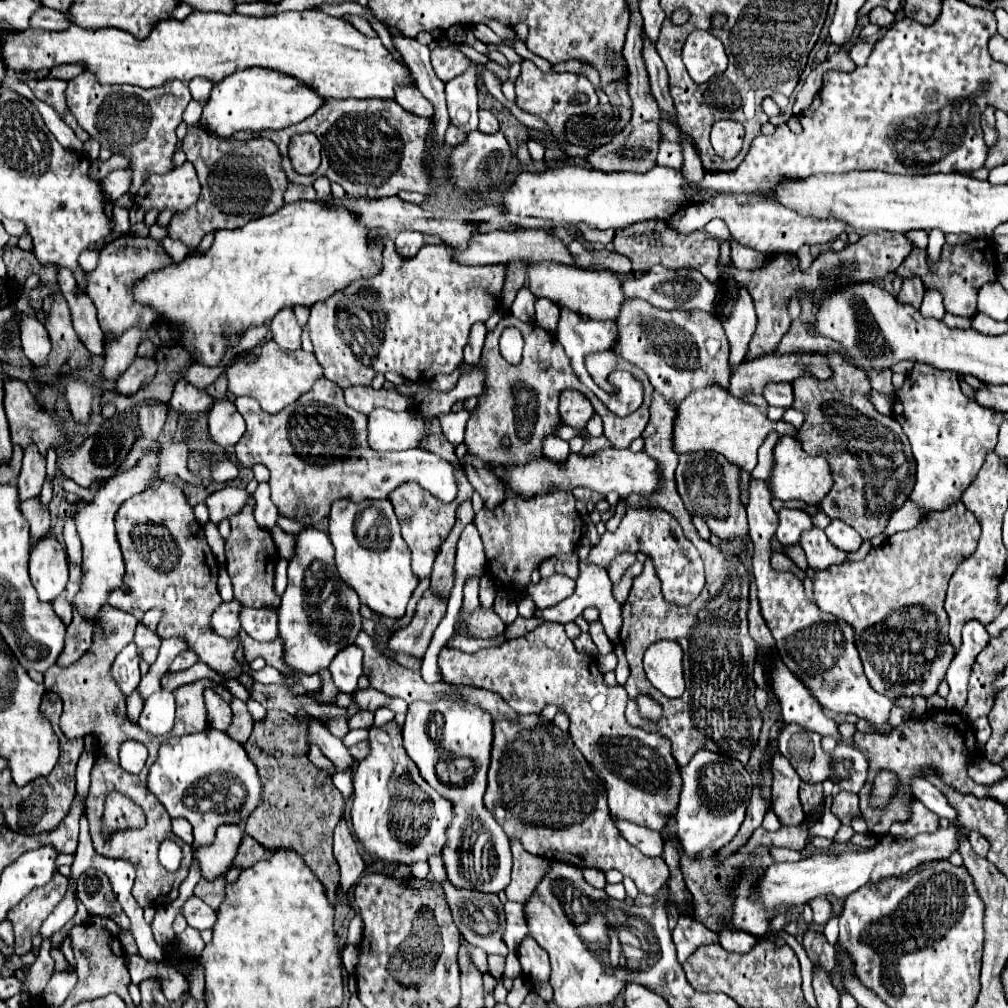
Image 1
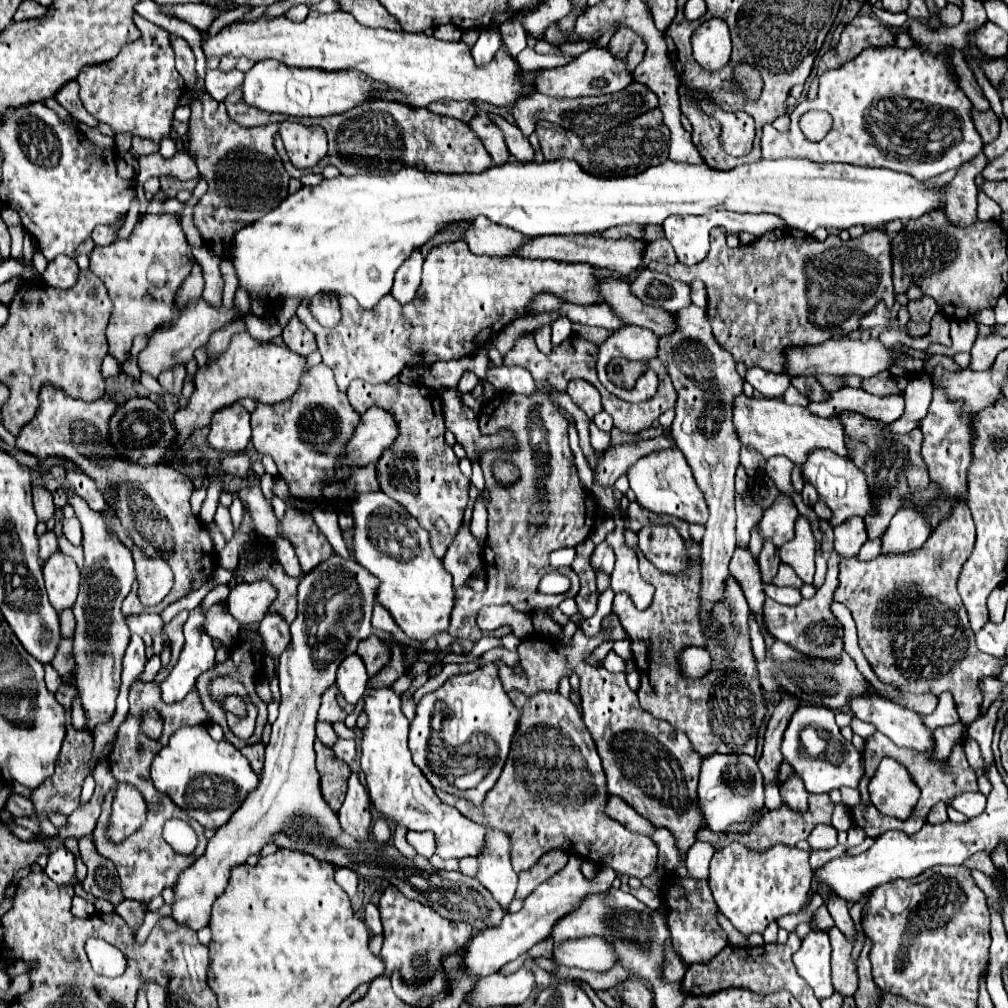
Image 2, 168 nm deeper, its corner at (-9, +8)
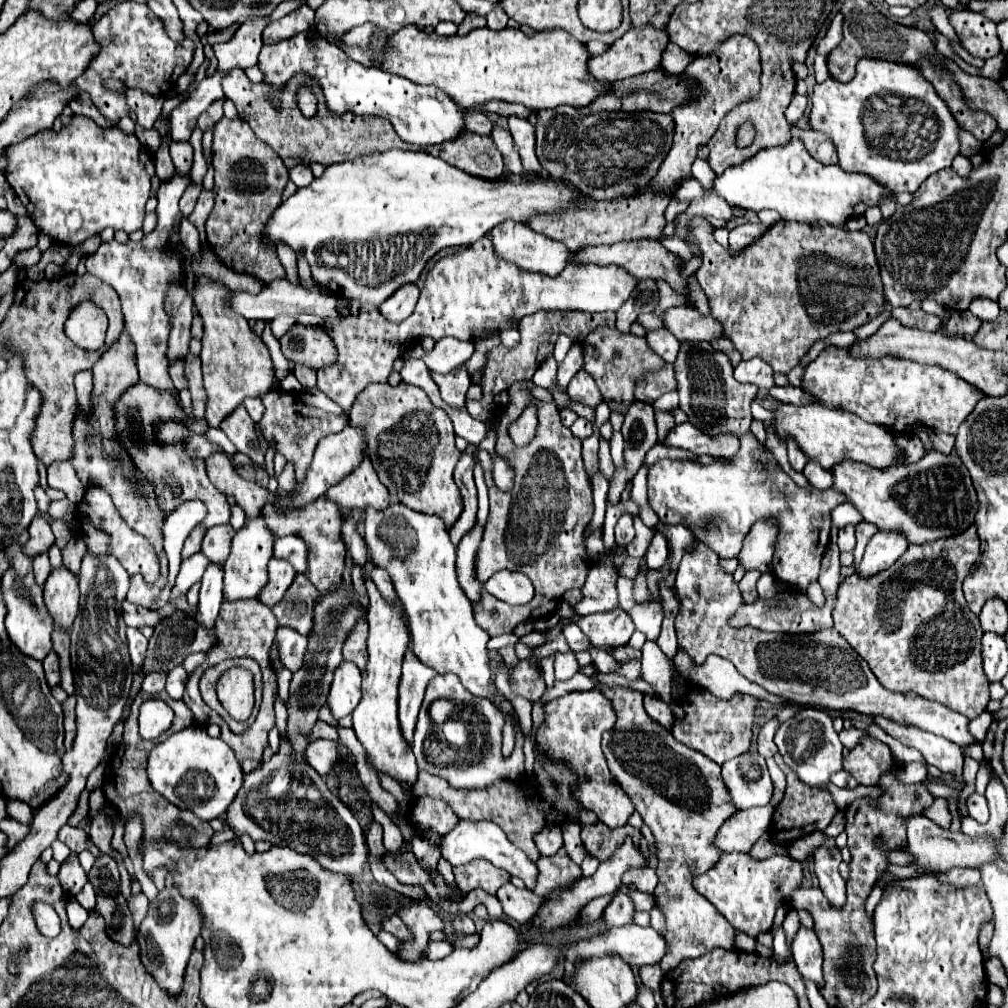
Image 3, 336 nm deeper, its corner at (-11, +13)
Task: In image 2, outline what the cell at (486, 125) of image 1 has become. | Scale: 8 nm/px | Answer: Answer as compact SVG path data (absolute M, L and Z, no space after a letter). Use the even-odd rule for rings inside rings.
M490 114L490 120L502 130L504 140L506 140L506 146L508 146L508 150L510 150L512 156L516 156L520 162L530 162L534 158L534 150L532 150L528 138L524 138L522 132L514 124L506 122L498 114Z

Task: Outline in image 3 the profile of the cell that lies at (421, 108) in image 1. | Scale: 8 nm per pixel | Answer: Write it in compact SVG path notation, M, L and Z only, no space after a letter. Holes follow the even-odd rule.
M468 111L466 115L466 123L468 123L468 129L472 133L478 133L478 135L490 135L492 129L494 129L494 123L480 111Z

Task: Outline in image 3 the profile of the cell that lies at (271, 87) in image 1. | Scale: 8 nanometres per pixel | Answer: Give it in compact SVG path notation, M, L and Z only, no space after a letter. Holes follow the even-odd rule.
M314 29L298 33L290 39L284 39L274 45L264 45L258 57L258 67L266 75L266 83L272 87L284 87L284 83L300 71L310 73L322 85L328 107L336 113L360 113L360 115L378 115L388 119L398 137L406 143L416 145L440 145L444 141L458 139L466 133L464 109L444 91L430 85L418 85L400 75L384 73L380 69L368 69L360 63L354 63L350 57L342 55L338 47L320 37Z

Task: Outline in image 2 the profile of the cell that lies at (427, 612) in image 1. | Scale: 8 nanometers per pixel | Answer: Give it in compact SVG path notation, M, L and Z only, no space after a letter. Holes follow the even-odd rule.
M462 526L462 530L456 534L456 540L450 544L442 562L446 572L450 572L454 578L454 590L460 590L470 580L474 570L484 568L482 546L472 540L468 526Z

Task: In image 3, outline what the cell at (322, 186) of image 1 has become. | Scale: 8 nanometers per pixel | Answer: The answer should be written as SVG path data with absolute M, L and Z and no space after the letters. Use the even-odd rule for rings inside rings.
M298 165L298 167L290 169L288 173L290 173L290 181L292 181L298 189L302 189L302 187L310 185L310 183L312 183L312 179L314 179L314 175L312 175L312 171L310 171L310 167L308 167L308 165Z

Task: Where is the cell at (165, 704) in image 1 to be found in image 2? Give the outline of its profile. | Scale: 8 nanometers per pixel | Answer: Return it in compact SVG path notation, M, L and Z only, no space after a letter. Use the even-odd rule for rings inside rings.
M194 608L184 624L186 644L178 658L178 664L160 684L162 700L166 704L180 702L190 692L190 688L194 688L196 678L218 664L212 640L204 636L204 632L200 632L200 624L204 624L204 614L200 612L200 608Z

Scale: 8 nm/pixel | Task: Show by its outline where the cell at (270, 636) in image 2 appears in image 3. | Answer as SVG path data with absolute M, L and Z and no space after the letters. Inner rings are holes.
M280 627L276 631L276 643L278 643L278 653L280 653L284 667L296 673L306 663L308 639L304 635L298 635L298 631L294 629Z

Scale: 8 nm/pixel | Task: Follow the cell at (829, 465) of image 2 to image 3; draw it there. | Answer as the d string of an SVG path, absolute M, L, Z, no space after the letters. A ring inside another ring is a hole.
M930 451L920 461L890 467L890 471L874 471L864 463L842 463L842 467L834 467L834 489L842 491L868 523L880 531L904 533L908 543L914 545L948 539L966 531L974 525L978 513L976 489L954 451L950 455Z

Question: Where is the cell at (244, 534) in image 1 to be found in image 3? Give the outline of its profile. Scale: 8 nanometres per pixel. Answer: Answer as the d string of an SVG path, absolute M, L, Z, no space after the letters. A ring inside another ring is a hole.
M298 575L294 585L282 597L280 605L272 607L272 613L280 627L290 627L302 635L310 635L314 627L314 603L318 601L318 589L304 575Z

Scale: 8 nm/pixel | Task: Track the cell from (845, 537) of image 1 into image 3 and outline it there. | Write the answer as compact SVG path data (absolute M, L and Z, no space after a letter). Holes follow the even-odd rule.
M848 525L844 529L838 531L838 547L840 551L854 551L856 545L856 537L854 537L854 527Z

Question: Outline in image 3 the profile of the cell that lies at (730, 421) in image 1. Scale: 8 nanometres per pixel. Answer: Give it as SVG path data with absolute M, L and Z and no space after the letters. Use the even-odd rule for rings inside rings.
M780 405L776 409L776 431L782 439L786 435L792 435L800 445L800 449L806 453L806 457L818 459L818 463L824 469L830 469L842 461L866 463L880 471L904 463L904 453L896 445L894 433L874 423L866 423L856 415L850 415L848 411L826 411L824 407L818 405L804 405L804 407Z

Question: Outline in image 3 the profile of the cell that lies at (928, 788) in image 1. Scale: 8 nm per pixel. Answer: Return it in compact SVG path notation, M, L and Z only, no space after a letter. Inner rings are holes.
M970 795L968 799L968 813L972 819L976 819L978 823L986 823L988 819L988 811L986 811L986 797L984 795Z

